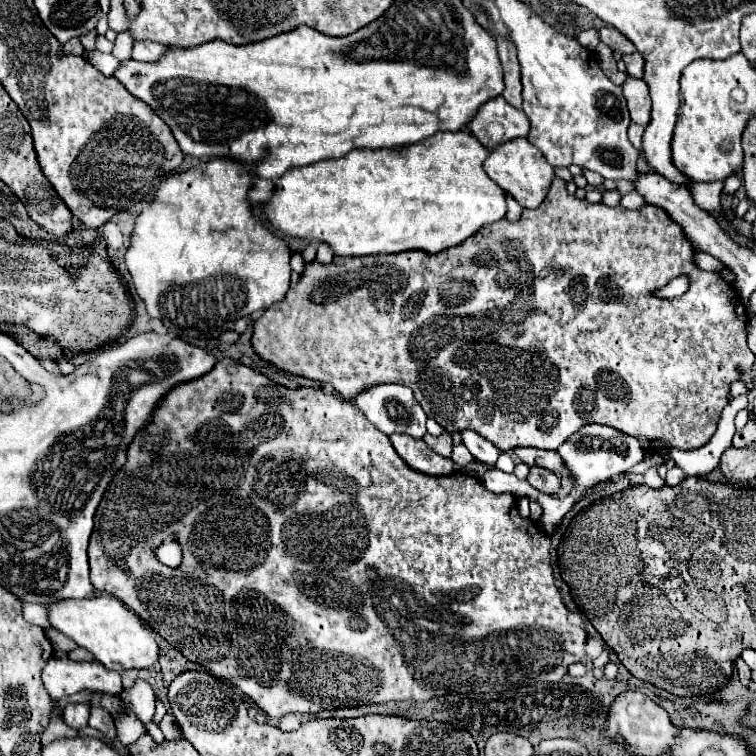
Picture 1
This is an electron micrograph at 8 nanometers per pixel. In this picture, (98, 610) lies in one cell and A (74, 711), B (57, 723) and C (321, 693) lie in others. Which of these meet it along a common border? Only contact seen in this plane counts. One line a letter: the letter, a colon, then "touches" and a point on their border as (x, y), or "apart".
A: apart
B: apart
C: touches (127, 607)

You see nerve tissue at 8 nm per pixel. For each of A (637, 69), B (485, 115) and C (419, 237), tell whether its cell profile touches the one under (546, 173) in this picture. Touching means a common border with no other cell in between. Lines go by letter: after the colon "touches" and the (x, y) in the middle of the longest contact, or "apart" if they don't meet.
A: apart
B: touches (506, 141)
C: touches (489, 176)

